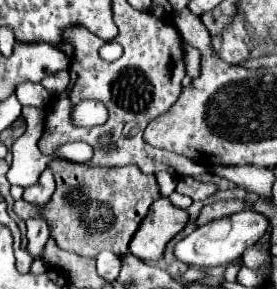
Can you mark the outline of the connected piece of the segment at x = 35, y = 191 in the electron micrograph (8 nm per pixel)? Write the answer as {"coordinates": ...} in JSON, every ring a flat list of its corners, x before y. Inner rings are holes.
{"coordinates":[[45,169,45,171,41,173,39,181,37,181,35,185,31,185,31,187,27,187,27,189,25,189,23,199,25,199,25,201,29,201,29,203,45,205,45,203,51,199,53,191,55,191,53,175,51,175,51,171,49,171,49,169]]}

